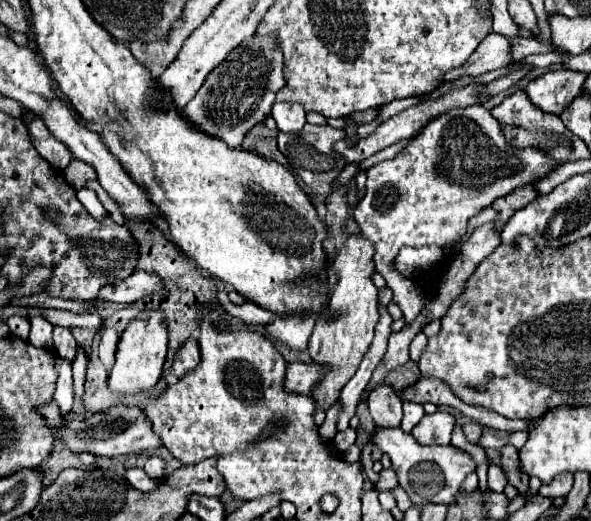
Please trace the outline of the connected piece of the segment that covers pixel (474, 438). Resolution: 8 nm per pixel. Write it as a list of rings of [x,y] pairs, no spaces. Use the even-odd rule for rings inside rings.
[[[466,422],[462,426],[462,430],[464,430],[464,436],[470,444],[478,444],[478,438],[482,436],[482,426],[478,422]]]

